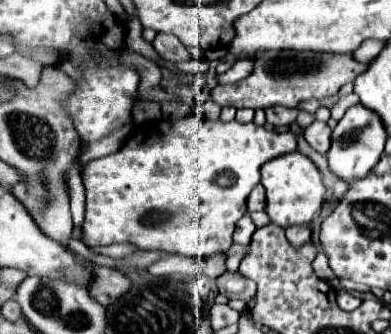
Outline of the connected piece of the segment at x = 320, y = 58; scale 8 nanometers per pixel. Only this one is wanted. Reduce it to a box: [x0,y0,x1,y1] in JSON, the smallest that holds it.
[212,51,366,109]

